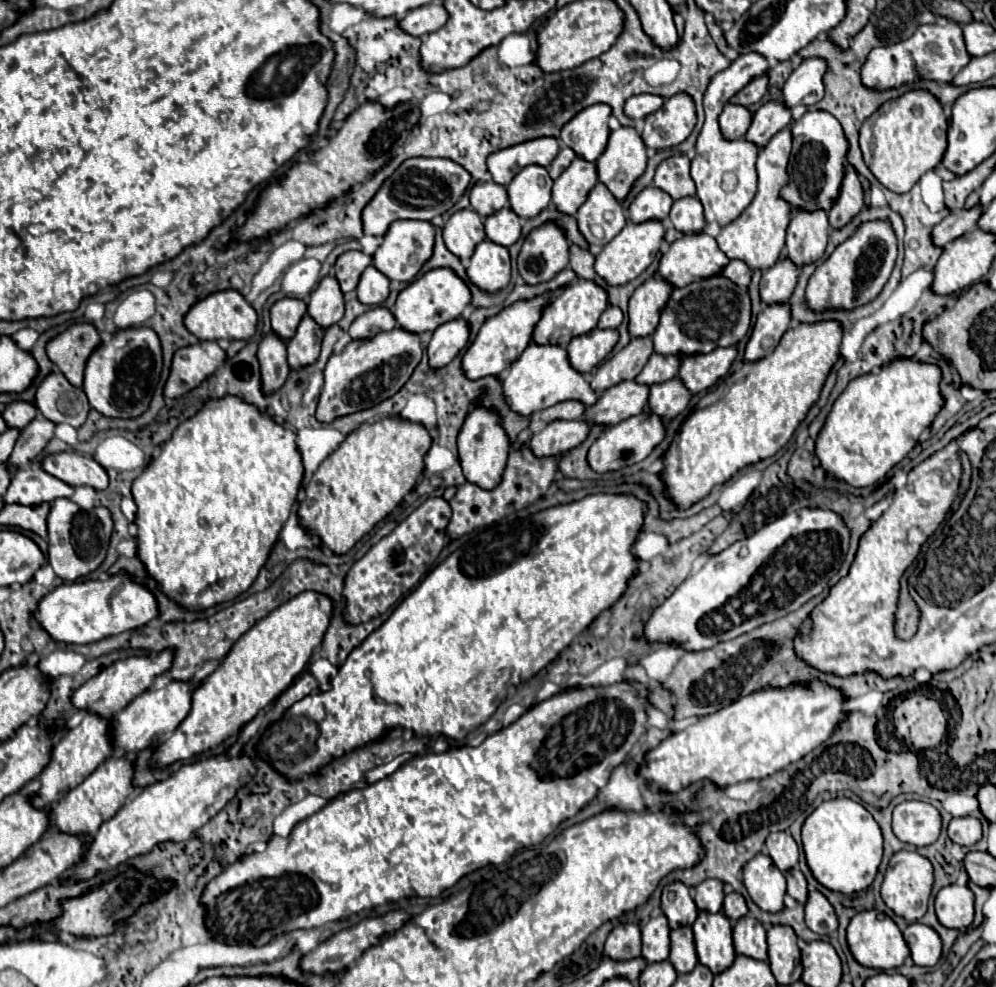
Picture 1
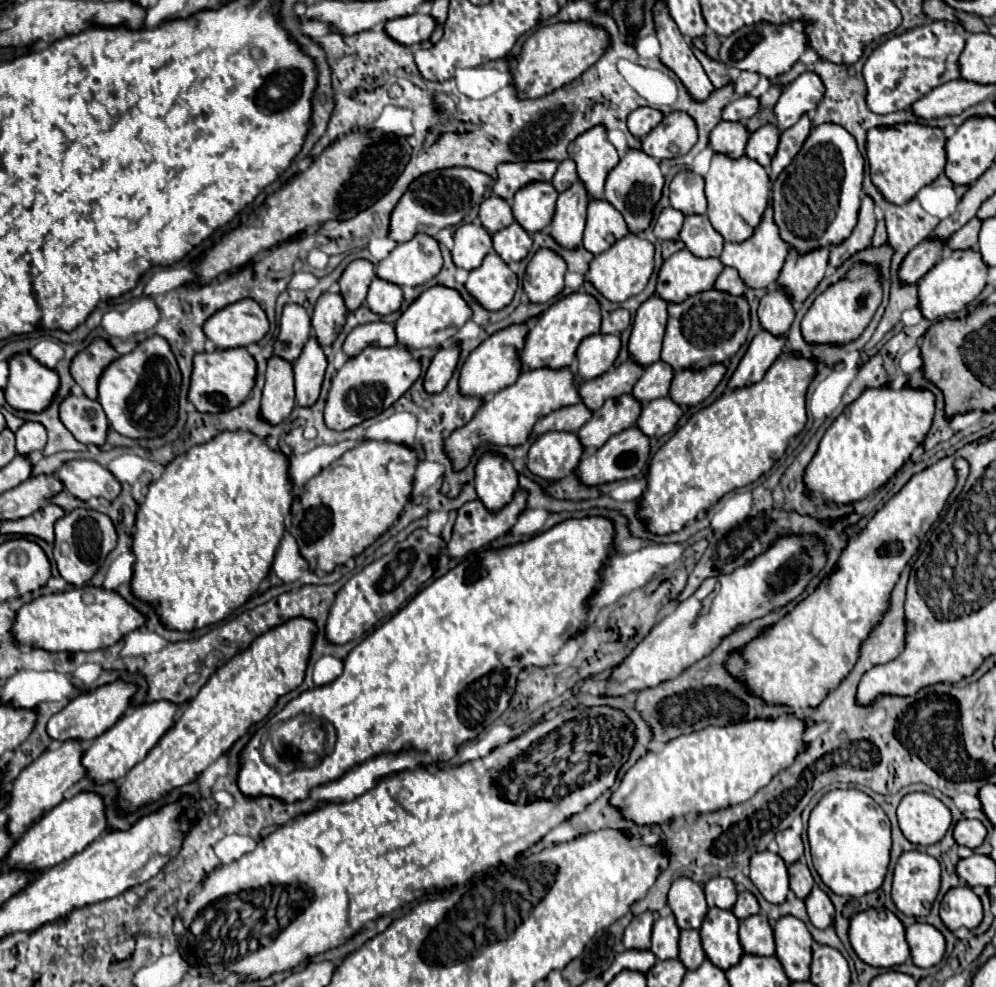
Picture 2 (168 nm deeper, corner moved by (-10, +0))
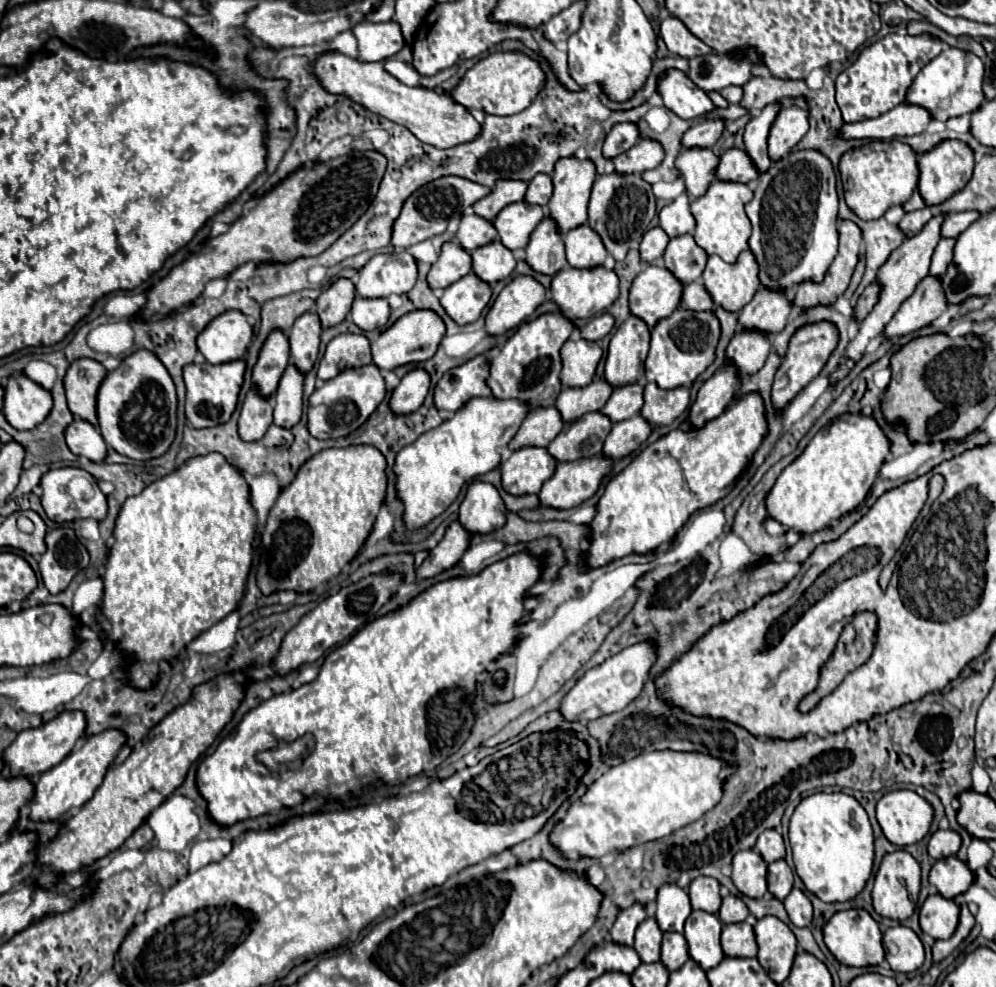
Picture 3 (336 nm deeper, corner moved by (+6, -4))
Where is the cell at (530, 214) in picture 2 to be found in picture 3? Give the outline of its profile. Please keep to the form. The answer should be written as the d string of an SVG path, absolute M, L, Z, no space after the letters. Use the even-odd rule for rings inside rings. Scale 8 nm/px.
M524 200L508 204L494 220L494 228L498 230L498 236L502 244L510 250L524 248L528 244L530 234L544 218L544 210L536 204L528 204Z

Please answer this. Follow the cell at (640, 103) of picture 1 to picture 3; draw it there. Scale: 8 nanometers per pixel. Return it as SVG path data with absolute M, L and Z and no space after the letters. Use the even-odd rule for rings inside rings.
M620 122L620 124L614 124L614 128L608 132L606 136L606 142L604 142L604 156L606 158L614 158L618 154L622 154L624 150L632 148L638 140L640 132L638 132L638 126L632 124L632 122Z

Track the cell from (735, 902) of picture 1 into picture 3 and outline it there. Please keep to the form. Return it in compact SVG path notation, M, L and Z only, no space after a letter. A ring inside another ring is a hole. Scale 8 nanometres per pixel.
M732 894L722 900L722 906L720 906L720 910L718 910L718 918L720 918L724 924L742 922L742 920L746 920L748 914L750 914L750 912L748 912L746 904L744 904L738 896L732 896Z

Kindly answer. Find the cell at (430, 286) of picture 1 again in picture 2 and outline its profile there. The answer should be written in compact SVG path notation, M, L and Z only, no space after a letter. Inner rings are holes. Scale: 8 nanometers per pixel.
M434 286L420 294L418 300L414 300L406 312L396 322L396 338L400 346L406 346L406 350L418 350L426 346L442 346L446 340L450 340L458 328L462 328L464 322L468 322L472 316L472 310L462 300L462 296L446 286Z

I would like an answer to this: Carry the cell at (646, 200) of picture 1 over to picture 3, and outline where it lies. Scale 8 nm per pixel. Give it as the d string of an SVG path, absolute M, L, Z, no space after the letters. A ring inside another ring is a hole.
M656 226L652 230L648 230L640 242L640 256L642 256L642 262L644 264L650 264L650 262L656 262L662 258L664 254L664 248L668 244L668 234Z

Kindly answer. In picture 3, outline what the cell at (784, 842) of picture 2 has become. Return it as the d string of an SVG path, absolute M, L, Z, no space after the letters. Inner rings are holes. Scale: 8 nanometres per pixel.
M766 830L758 836L756 848L760 850L760 856L770 864L784 858L784 840L776 830Z

